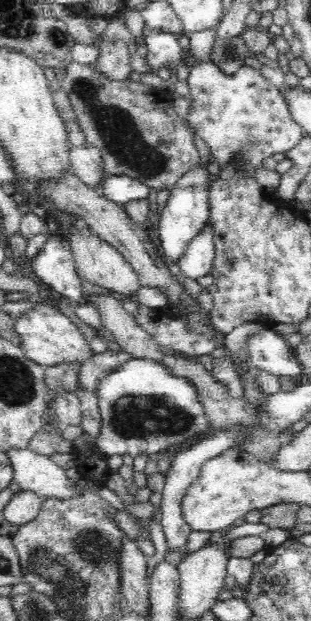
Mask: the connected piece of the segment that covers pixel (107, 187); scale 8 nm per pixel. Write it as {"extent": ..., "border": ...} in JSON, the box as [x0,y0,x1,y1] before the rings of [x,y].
{"extent":[100,175,151,206],"border":[[[105,175],[100,186],[106,200],[121,206],[133,200],[147,199],[151,189],[139,180],[122,175]]]}

